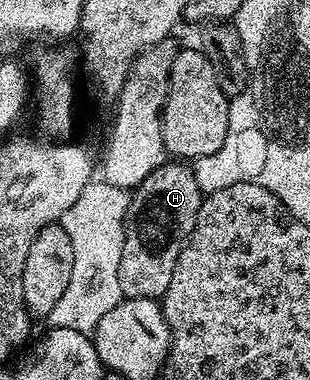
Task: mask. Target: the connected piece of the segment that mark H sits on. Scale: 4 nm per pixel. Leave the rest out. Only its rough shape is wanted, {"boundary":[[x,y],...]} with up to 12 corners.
{"boundary":[[163,161],[133,192],[125,298],[161,300],[204,193]]}

